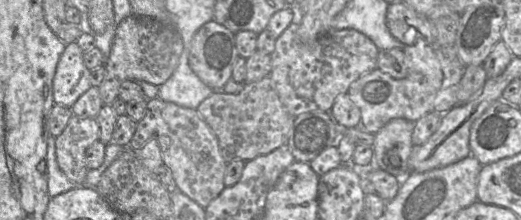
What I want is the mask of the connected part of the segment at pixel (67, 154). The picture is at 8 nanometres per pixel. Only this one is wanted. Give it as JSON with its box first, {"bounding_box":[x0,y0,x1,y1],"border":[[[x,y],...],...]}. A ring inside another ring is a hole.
{"bounding_box":[56,115,100,184],"border":[[[72,115],[63,132],[56,137],[56,160],[65,176],[76,184],[83,184],[88,168],[86,149],[99,140],[100,127],[95,118]]]}

